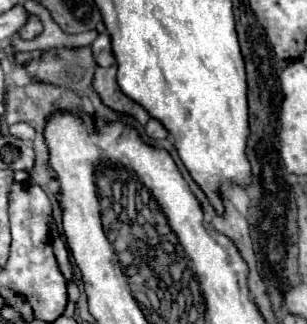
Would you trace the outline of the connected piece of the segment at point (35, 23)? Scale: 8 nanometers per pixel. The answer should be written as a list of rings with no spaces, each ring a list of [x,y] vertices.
[[[29,16],[29,22],[19,30],[19,36],[23,38],[23,40],[33,40],[35,36],[39,36],[43,32],[43,24],[39,22],[39,18],[37,16]]]

